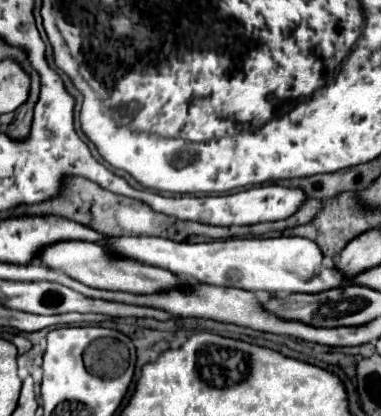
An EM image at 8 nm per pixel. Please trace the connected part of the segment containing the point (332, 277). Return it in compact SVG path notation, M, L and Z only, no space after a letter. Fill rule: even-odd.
M130 236L114 238L110 246L122 256L134 256L144 264L154 264L170 270L184 280L202 280L202 284L232 286L252 292L322 292L344 284L344 276L334 268L322 266L322 252L306 238L250 238L250 240L216 240L206 244L174 242L166 238Z

